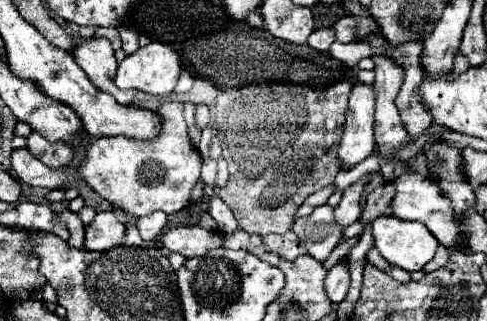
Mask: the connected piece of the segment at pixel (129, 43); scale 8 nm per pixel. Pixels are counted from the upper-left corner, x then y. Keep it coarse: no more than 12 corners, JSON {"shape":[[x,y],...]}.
{"shape":[[121,29],[125,55],[139,49],[137,31]]}

